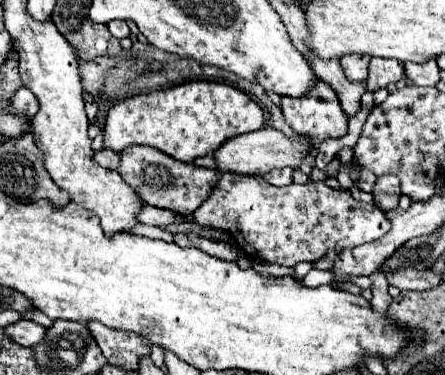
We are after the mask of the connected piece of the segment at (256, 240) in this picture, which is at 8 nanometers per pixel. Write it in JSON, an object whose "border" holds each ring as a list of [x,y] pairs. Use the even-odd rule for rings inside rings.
{"border":[[[222,174],[210,198],[194,212],[194,222],[208,228],[244,234],[244,254],[252,260],[296,266],[300,262],[316,262],[332,248],[360,246],[382,238],[390,222],[384,212],[366,202],[358,202],[348,190],[328,188],[324,182],[290,184],[276,188],[264,178],[240,178],[238,174]]]}

